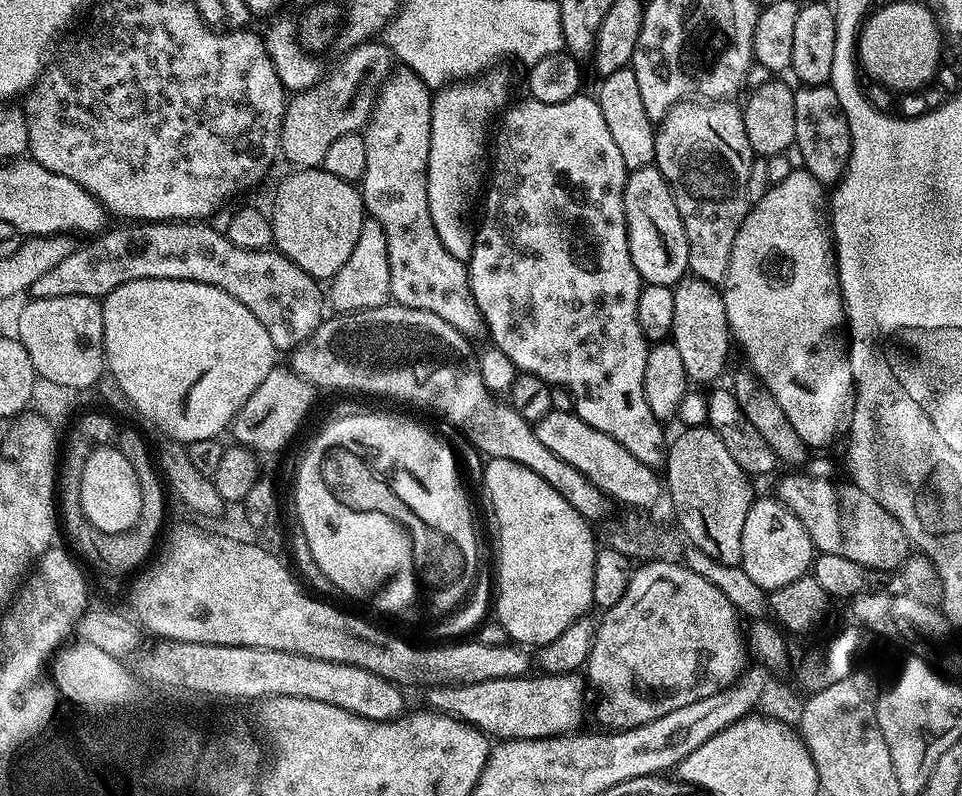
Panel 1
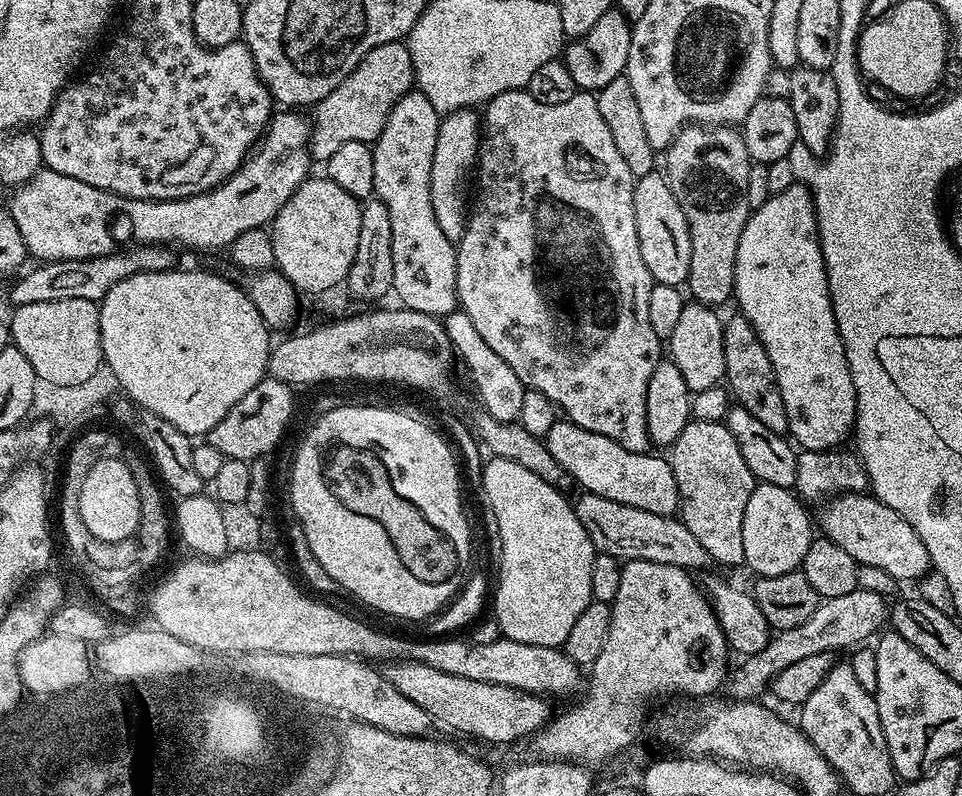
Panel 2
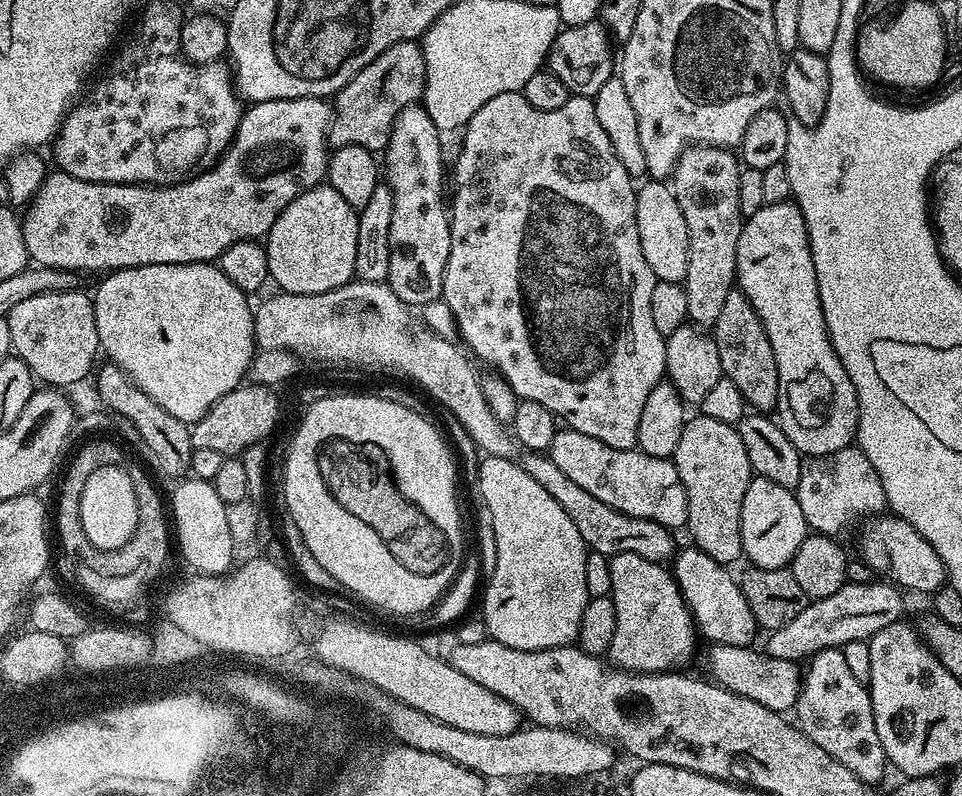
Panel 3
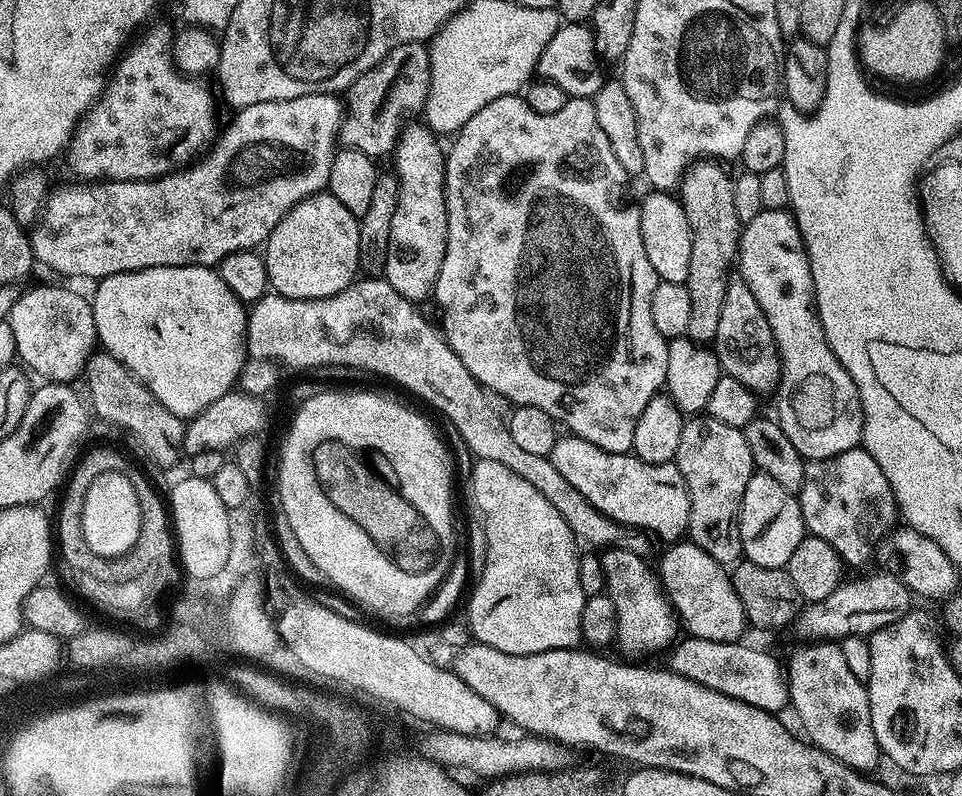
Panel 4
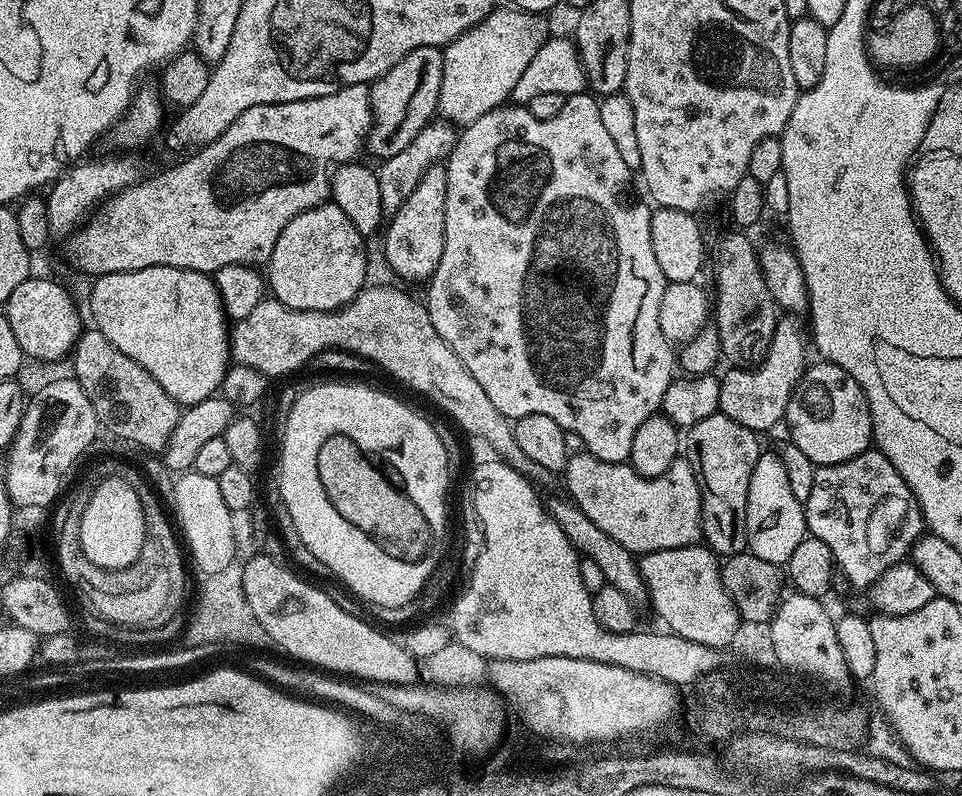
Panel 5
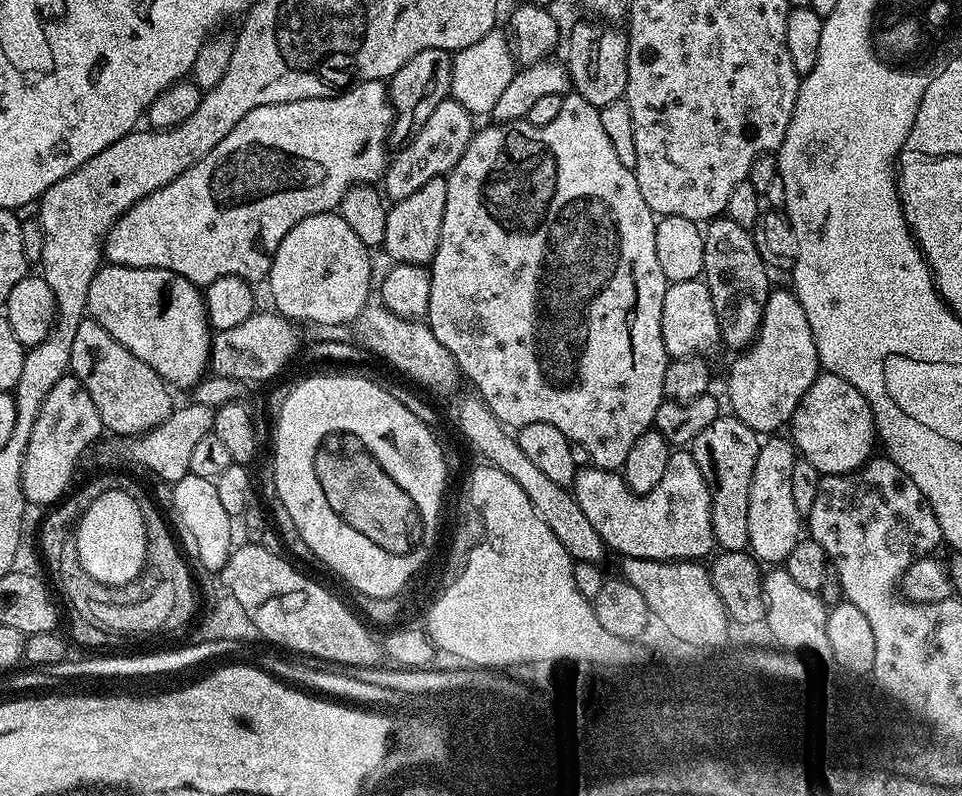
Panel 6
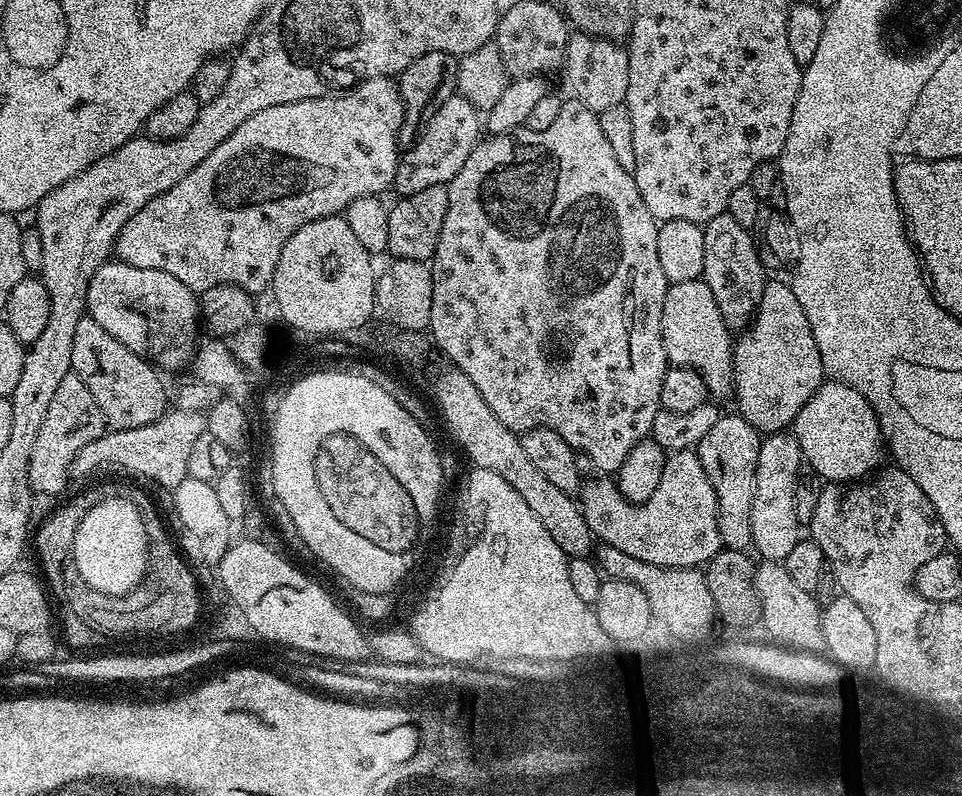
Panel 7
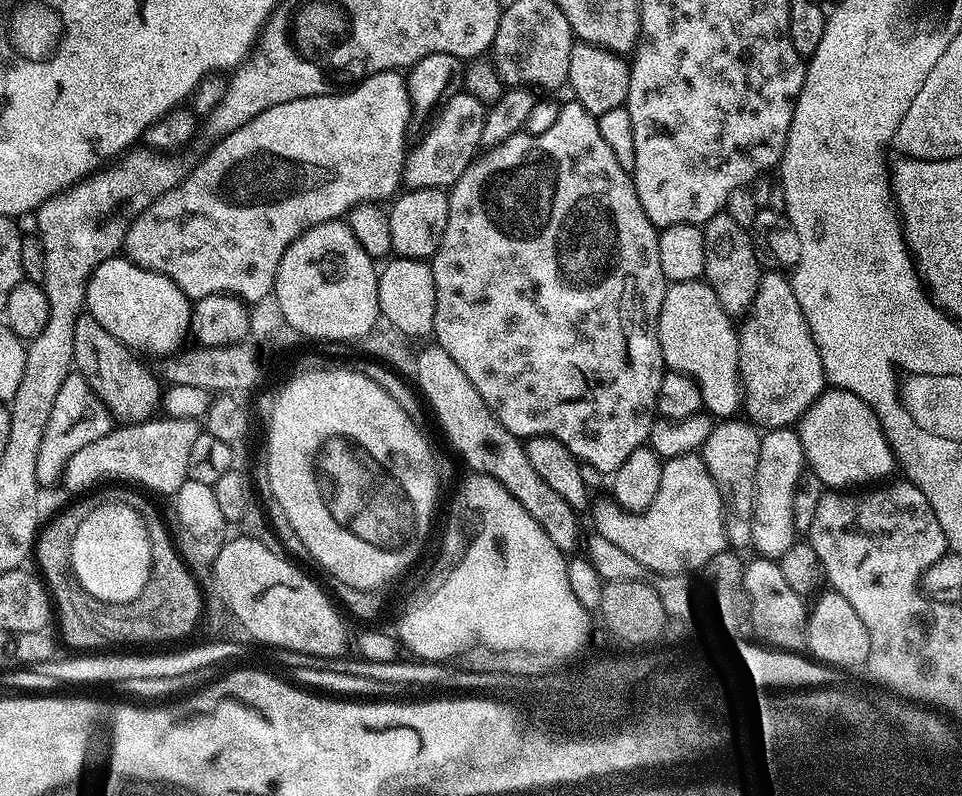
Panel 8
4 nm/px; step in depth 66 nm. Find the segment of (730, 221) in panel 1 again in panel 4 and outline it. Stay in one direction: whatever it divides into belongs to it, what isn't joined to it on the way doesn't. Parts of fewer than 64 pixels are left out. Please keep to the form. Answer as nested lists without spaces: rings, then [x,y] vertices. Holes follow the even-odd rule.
[[[704,160],[685,173],[678,192],[680,205],[686,210],[686,222],[690,222],[692,245],[690,246],[690,326],[686,336],[699,346],[713,343],[721,320],[723,298],[726,297],[730,279],[728,267],[733,266],[738,256],[742,225],[734,211],[733,177],[727,176],[716,162]]]

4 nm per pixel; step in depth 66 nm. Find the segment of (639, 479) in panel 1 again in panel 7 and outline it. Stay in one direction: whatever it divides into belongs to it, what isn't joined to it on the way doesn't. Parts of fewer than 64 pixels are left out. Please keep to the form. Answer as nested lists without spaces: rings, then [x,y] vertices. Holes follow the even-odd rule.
[[[695,450],[673,452],[665,459],[662,482],[658,482],[658,490],[654,490],[654,494],[650,494],[650,498],[644,504],[632,504],[628,501],[620,493],[615,479],[600,479],[604,480],[583,481],[578,493],[578,503],[593,537],[601,545],[622,550],[622,554],[630,554],[630,558],[638,558],[642,562],[650,562],[663,568],[700,568],[722,551],[714,486],[710,486],[710,478],[706,478],[706,470],[702,470],[702,462]]]

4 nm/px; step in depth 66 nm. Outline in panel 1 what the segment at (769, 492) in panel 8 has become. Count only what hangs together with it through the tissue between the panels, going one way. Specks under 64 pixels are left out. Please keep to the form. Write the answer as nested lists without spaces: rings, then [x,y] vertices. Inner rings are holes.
[[[753,499],[746,514],[746,526],[742,526],[742,558],[740,567],[757,586],[765,590],[781,588],[786,582],[809,575],[814,559],[814,549],[806,526],[779,499]]]

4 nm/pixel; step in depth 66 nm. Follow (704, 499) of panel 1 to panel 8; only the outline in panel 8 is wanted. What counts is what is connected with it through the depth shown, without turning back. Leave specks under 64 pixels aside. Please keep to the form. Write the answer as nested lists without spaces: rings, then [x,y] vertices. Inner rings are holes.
[[[724,418],[711,430],[710,438],[706,438],[702,455],[714,482],[726,505],[728,520],[728,543],[733,549],[748,548],[752,542],[752,516],[756,513],[756,471],[758,470],[758,450],[762,432],[757,425],[744,418]]]

